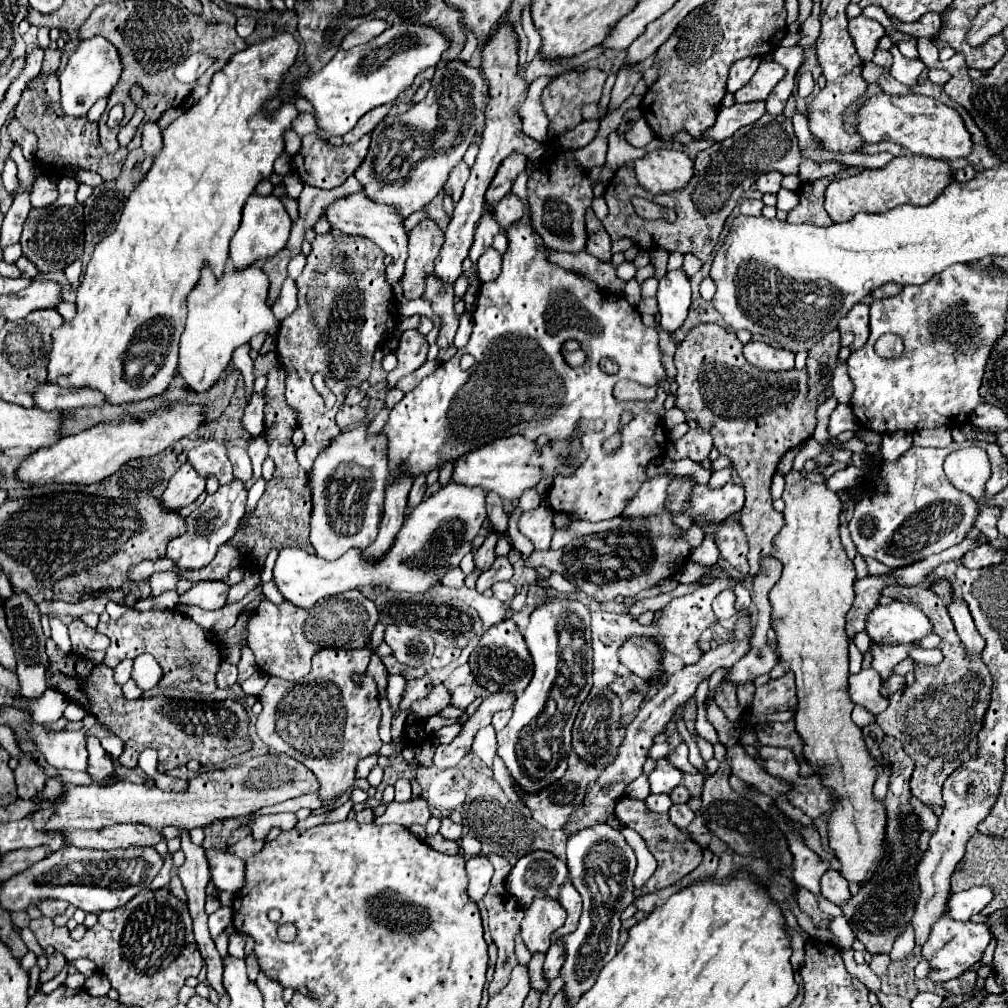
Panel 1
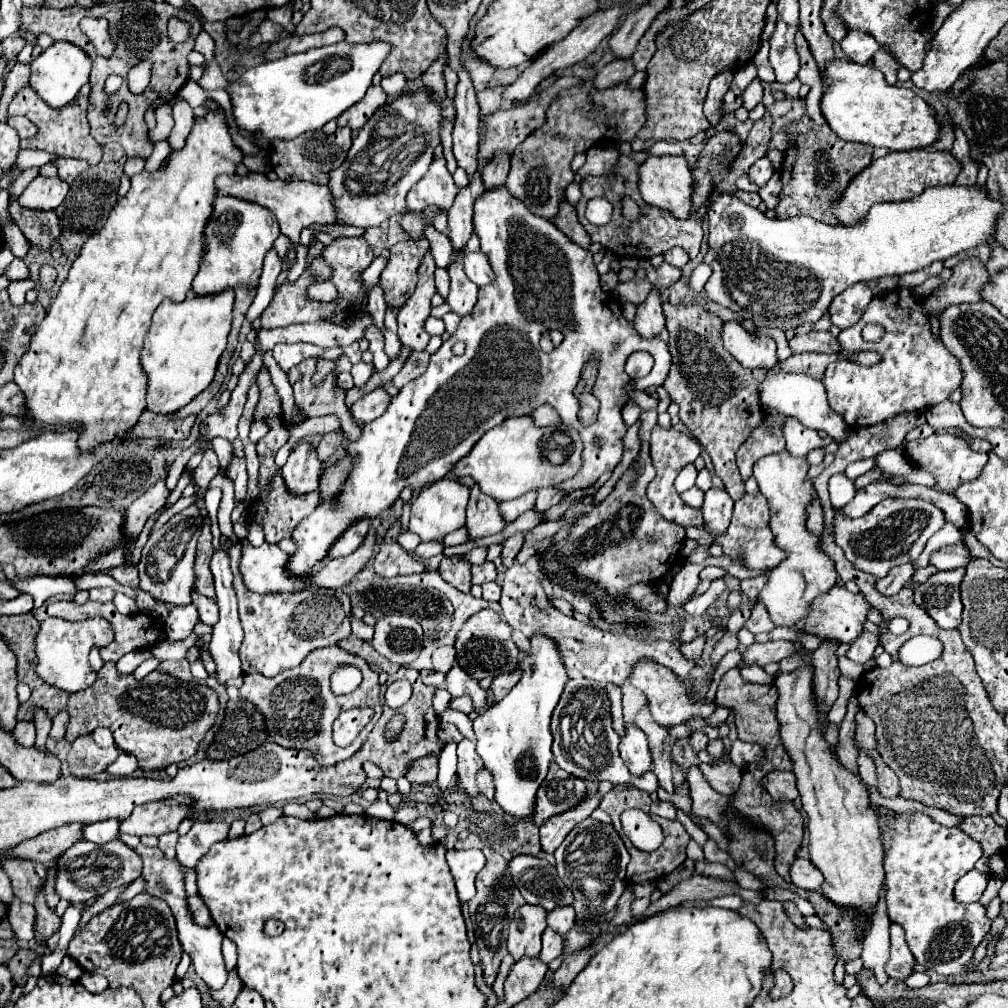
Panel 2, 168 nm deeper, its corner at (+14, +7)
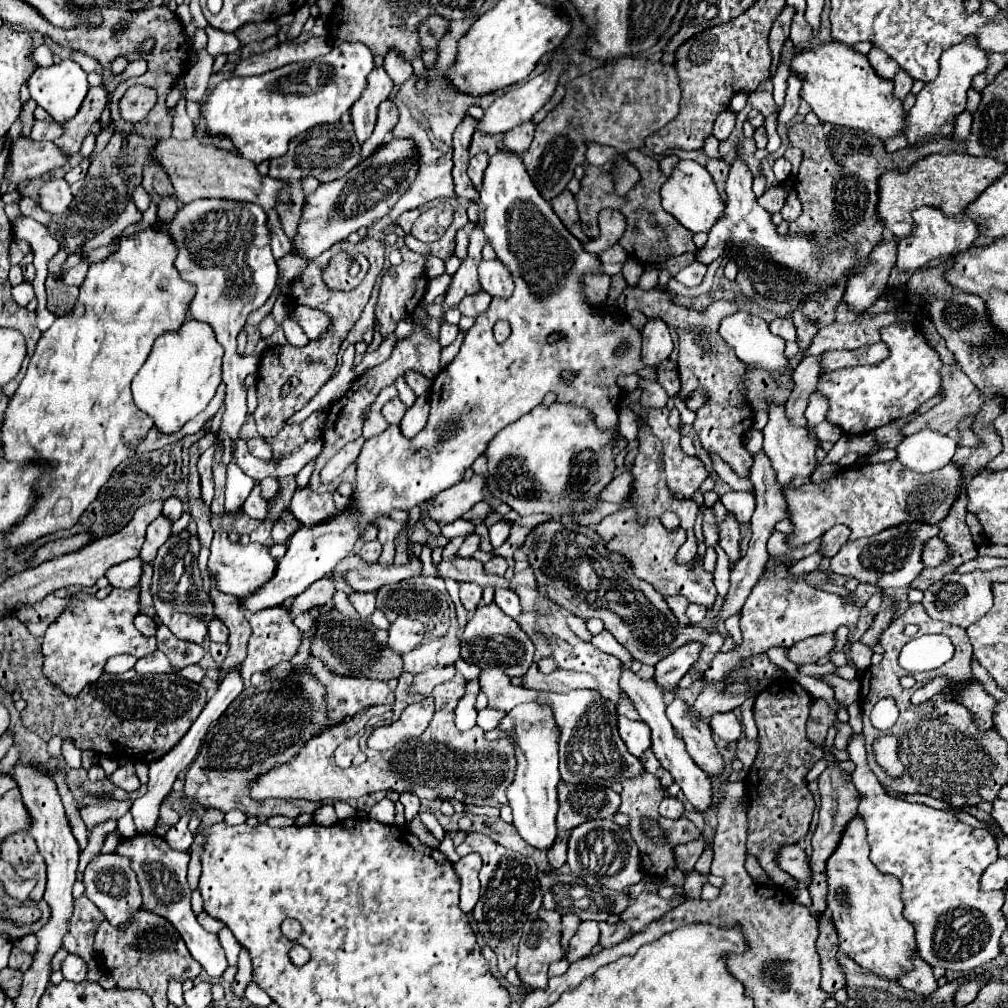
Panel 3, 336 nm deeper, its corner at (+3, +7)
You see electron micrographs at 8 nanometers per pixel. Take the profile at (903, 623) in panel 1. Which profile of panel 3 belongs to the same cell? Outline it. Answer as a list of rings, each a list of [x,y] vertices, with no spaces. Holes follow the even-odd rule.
[[[769,561],[765,567],[767,579],[757,583],[751,591],[751,595],[747,597],[743,609],[741,609],[741,633],[743,633],[743,643],[739,649],[733,649],[729,653],[719,653],[709,669],[705,671],[703,679],[707,681],[705,691],[697,697],[697,701],[693,703],[693,713],[701,715],[705,721],[711,719],[711,715],[715,713],[723,713],[723,711],[733,711],[735,707],[739,707],[745,697],[725,697],[723,689],[729,683],[727,675],[729,671],[745,657],[757,655],[757,653],[765,653],[769,647],[791,647],[793,643],[813,637],[813,635],[823,635],[823,633],[835,633],[841,625],[845,627],[853,627],[859,621],[859,613],[861,607],[857,607],[853,601],[847,601],[839,595],[821,591],[821,589],[813,589],[809,585],[805,585],[801,581],[801,577],[787,577],[787,567]]]

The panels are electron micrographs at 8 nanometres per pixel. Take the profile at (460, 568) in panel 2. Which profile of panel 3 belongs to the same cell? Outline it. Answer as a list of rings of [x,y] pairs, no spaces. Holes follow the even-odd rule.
[[[459,583],[459,585],[461,585],[461,603],[465,605],[467,611],[475,611],[479,607],[483,587],[479,587],[475,583]]]

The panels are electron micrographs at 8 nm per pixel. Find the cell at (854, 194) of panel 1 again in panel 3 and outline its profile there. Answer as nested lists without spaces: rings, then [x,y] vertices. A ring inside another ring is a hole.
[[[935,153],[919,159],[907,171],[891,169],[879,179],[879,205],[877,217],[885,229],[897,237],[911,233],[911,211],[925,205],[941,207],[945,215],[957,215],[965,205],[973,203],[1007,167],[991,157],[973,157],[959,153]]]

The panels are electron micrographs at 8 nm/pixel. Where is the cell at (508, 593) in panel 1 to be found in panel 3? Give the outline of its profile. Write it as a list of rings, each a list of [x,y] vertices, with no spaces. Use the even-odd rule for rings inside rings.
[[[497,587],[495,589],[495,605],[501,607],[511,617],[517,617],[521,613],[521,603],[519,603],[519,597],[513,589]]]

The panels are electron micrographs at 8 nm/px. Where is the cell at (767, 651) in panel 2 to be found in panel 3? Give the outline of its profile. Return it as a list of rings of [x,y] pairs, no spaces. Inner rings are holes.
[[[815,635],[809,639],[803,639],[795,643],[791,649],[787,649],[787,659],[805,665],[805,663],[817,663],[821,657],[829,655],[835,645],[835,635]]]

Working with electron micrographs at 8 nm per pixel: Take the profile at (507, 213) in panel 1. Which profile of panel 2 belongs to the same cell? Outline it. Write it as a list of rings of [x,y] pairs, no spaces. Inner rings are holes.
[[[506,153],[494,155],[484,167],[482,167],[482,181],[486,189],[494,189],[494,187],[502,187],[504,185],[504,177],[508,175],[510,169],[510,157]]]

